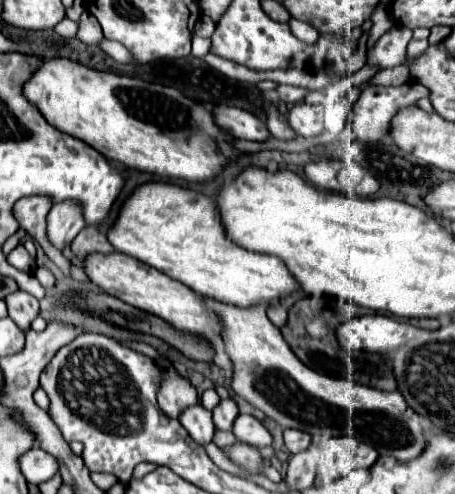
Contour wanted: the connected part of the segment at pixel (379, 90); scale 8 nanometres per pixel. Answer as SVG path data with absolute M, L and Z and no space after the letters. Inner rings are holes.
M408 82L402 86L371 86L361 92L360 98L354 105L354 116L351 118L350 128L356 136L356 140L360 142L382 142L382 138L388 134L388 126L390 126L390 118L404 106L412 106L418 102L418 98L428 96L430 92L426 92L426 88L422 88L420 84Z

